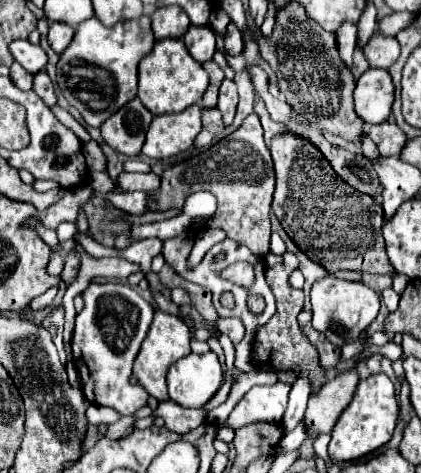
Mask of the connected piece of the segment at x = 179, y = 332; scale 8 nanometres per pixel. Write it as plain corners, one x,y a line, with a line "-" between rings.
155,310
155,318
153,318
153,324
151,324
151,330
149,330
147,338
143,340
141,352
139,352
137,360
135,360
133,376
159,402
169,400
169,394
167,394
167,370
169,370
171,364
181,360
185,354
191,354
189,342
191,342
191,330
179,316

